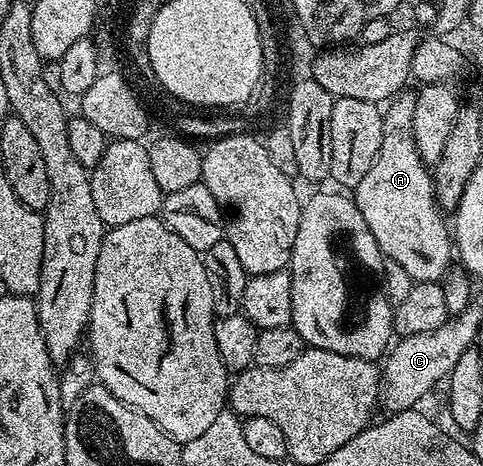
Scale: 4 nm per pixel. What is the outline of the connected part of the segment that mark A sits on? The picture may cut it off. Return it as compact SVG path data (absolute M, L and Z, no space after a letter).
M400 93L387 104L382 125L382 146L374 165L370 165L366 177L354 189L354 198L362 221L370 225L374 241L378 241L380 253L385 260L393 259L410 273L413 283L440 283L448 268L454 263L454 239L450 227L444 224L445 216L436 205L436 194L432 188L432 172L429 164L422 161L414 137L414 98L411 94Z

